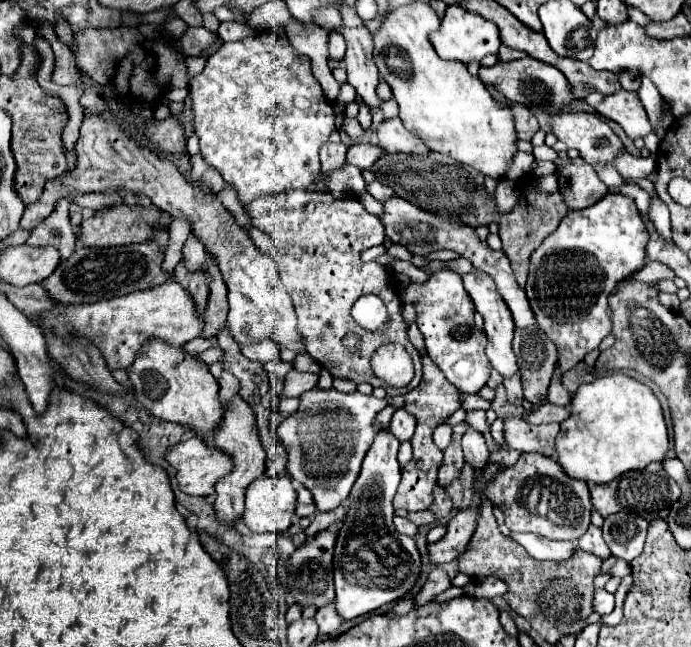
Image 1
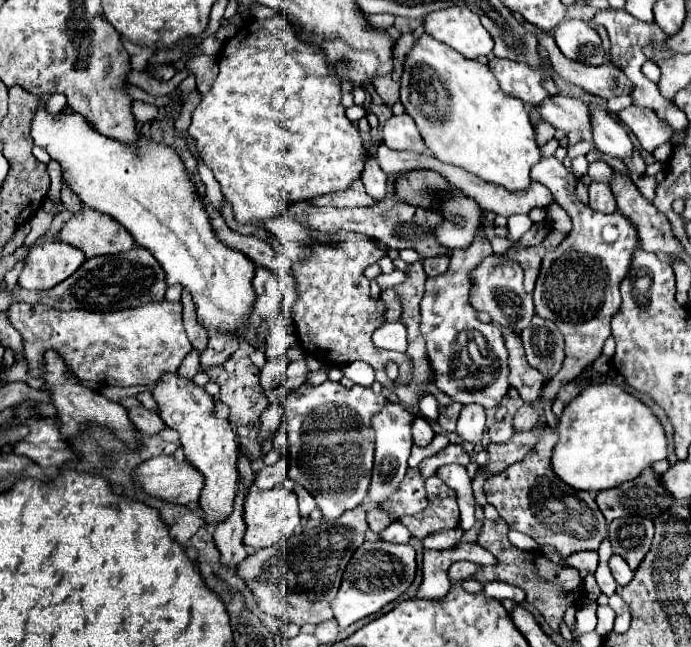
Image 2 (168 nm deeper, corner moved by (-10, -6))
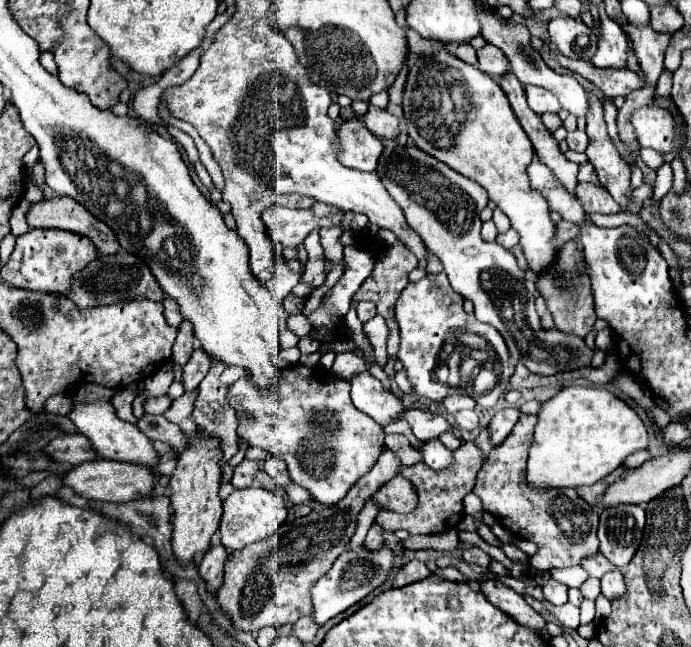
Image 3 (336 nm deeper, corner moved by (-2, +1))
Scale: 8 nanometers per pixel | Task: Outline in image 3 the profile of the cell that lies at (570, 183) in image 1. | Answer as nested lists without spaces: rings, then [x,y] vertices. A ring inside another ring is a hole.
[[[577,184],[575,196],[579,198],[579,202],[583,204],[587,214],[593,214],[593,212],[617,214],[617,212],[621,212],[621,206],[615,200],[611,200],[611,196],[607,196],[607,190],[603,186]]]

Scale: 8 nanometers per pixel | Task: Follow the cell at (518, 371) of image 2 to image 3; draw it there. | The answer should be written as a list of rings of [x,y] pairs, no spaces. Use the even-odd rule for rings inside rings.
[[[519,416],[519,422],[515,424],[509,438],[501,446],[495,446],[491,450],[487,464],[483,464],[477,474],[473,492],[483,500],[485,510],[493,514],[501,522],[501,526],[505,526],[511,534],[517,534],[523,540],[537,544],[537,552],[529,560],[533,568],[551,570],[579,566],[585,558],[599,552],[599,512],[583,498],[579,498],[573,488],[545,490],[541,494],[529,488],[525,480],[525,464],[533,428],[535,416]]]

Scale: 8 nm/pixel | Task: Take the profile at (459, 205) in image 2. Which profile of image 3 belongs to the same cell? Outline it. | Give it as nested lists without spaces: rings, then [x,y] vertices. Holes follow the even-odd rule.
[[[383,140],[383,146],[375,172],[385,190],[403,208],[409,226],[423,238],[427,250],[441,260],[451,288],[471,300],[475,304],[475,316],[497,328],[505,338],[511,360],[523,362],[539,376],[591,366],[595,350],[587,348],[583,338],[557,328],[541,328],[541,320],[535,312],[535,282],[517,266],[513,252],[497,242],[481,240],[479,212],[489,202],[487,190],[453,172],[447,164],[435,160],[415,144]]]

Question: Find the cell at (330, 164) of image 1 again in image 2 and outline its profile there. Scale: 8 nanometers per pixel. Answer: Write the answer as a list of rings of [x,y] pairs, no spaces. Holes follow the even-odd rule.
[[[359,177],[347,189],[319,197],[319,201],[315,205],[317,207],[323,207],[323,205],[331,205],[331,207],[361,207],[361,205],[369,205],[369,203],[373,203],[373,199],[365,193],[363,181]]]

